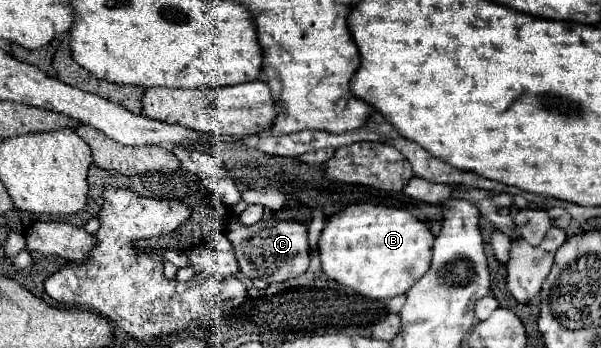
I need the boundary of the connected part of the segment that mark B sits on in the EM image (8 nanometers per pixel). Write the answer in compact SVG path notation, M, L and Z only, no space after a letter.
M359 203L331 215L319 235L317 251L323 273L369 299L403 295L431 267L433 235L408 210L382 204Z

